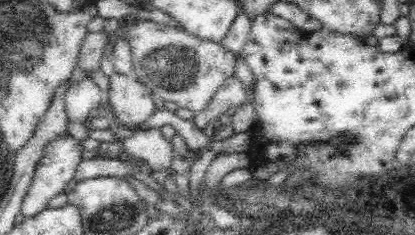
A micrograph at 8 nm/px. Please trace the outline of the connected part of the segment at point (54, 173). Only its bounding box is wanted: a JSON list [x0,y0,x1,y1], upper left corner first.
[21,133,84,217]

